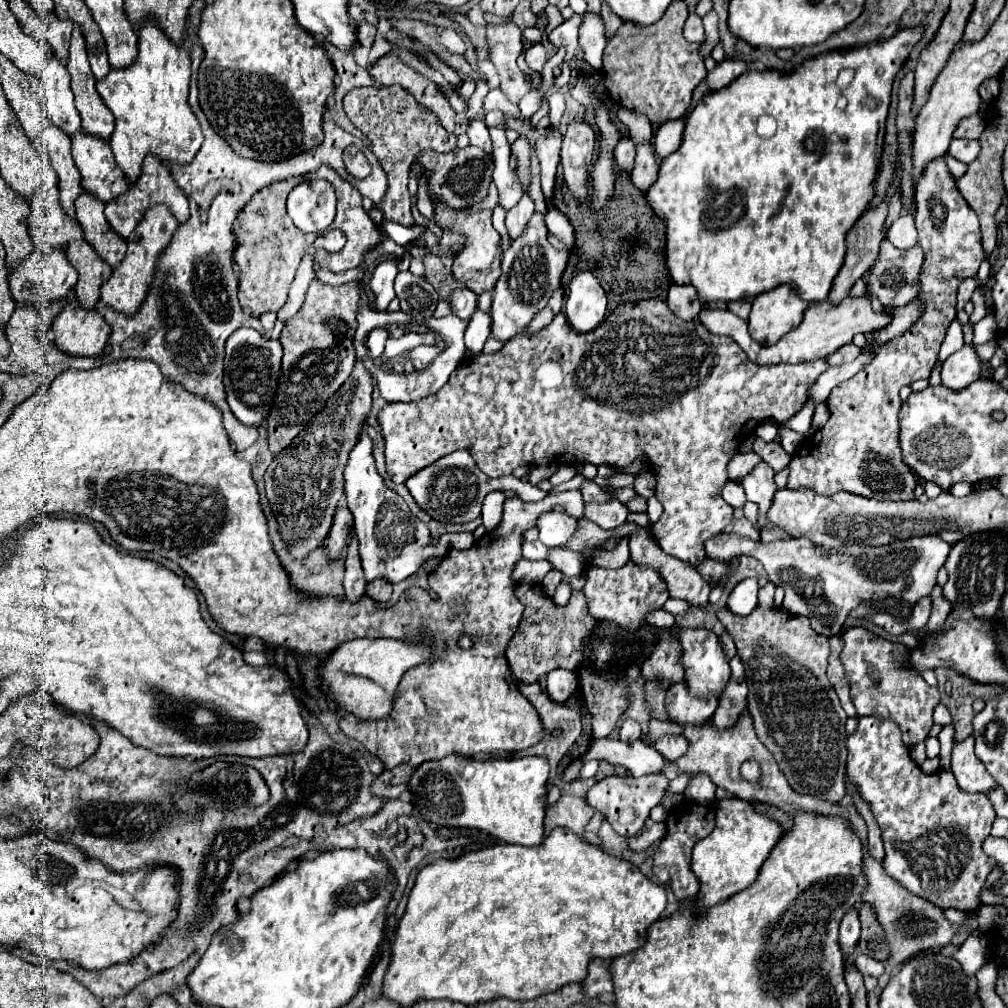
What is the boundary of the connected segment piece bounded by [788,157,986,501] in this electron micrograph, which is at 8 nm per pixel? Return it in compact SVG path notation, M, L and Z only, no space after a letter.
M944 157L932 159L928 167L924 169L924 173L920 175L916 183L914 217L916 217L916 229L918 229L918 243L924 249L924 265L922 265L922 275L920 275L922 289L918 293L926 301L924 315L902 337L892 339L884 347L878 347L872 363L866 369L862 369L852 379L832 389L828 397L830 419L820 431L816 431L810 439L806 439L800 451L792 457L788 489L812 487L814 491L820 491L822 495L832 495L840 489L846 489L846 491L858 493L862 497L872 497L872 499L874 497L890 499L890 501L912 501L914 499L914 489L918 481L916 481L916 475L904 465L902 455L900 455L900 445L898 445L898 429L900 429L898 411L902 405L898 391L904 385L910 385L912 381L930 377L930 371L936 365L944 335L956 317L956 289L962 283L962 279L976 277L978 267L986 257L980 245L980 225L978 225L976 213L970 209L970 205L960 195L956 187L956 179L948 171Z

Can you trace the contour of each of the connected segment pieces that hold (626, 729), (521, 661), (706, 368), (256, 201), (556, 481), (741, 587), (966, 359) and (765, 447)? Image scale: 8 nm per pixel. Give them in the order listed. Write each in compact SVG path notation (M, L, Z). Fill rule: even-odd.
M626 719L622 723L622 727L620 727L620 739L622 741L636 741L636 739L640 739L640 735L642 735L642 729L634 719Z
M520 583L520 601L524 603L524 615L516 635L506 649L506 661L514 677L522 683L534 683L560 667L574 671L586 659L584 651L588 641L598 631L598 621L588 613L584 591L574 591L570 601L560 607L542 591L542 585Z
M644 299L640 303L628 303L628 305L618 305L618 309L608 315L604 319L604 323L600 323L600 327L596 327L590 333L578 333L570 327L570 323L566 321L566 315L556 315L554 321L544 327L542 331L534 333L534 335L516 335L514 339L510 339L508 343L504 343L504 347L496 353L478 353L474 359L468 359L468 363L464 361L448 379L448 383L434 395L418 401L418 403L390 403L380 411L380 425L384 431L384 439L386 439L386 471L392 477L394 483L404 483L410 475L414 475L416 471L420 471L422 467L426 467L428 463L434 463L436 459L454 453L458 449L470 449L472 457L476 461L476 465L488 475L488 477L502 477L502 475L510 475L516 467L520 465L548 465L548 463L594 463L594 465L616 465L616 467L628 467L634 459L646 455L652 471L656 478L655 497L663 506L663 513L660 521L656 525L652 525L652 533L658 539L658 545L662 547L664 553L690 563L692 567L696 567L702 559L704 559L704 547L702 543L724 531L724 527L732 521L732 507L728 507L728 503L724 503L722 499L722 487L730 481L728 477L728 463L730 459L740 451L740 443L754 431L754 427L758 423L762 423L764 419L772 419L778 425L784 423L784 419L788 419L788 415L792 415L792 411L800 411L800 407L804 405L804 399L808 399L810 395L810 387L816 383L818 375L824 373L830 365L826 363L826 359L818 359L818 361L808 361L808 363L798 363L798 365L768 365L768 367L760 367L750 363L750 359L740 353L740 347L736 347L736 343L732 343L732 339L728 337L720 337L720 335L712 335L698 319L694 321L682 321L678 319L666 305L666 301L662 299ZM640 331L644 331L644 335L652 335L654 345L662 345L658 349L668 349L668 361L674 361L674 365L678 365L680 375L676 379L656 379L654 377L654 365L650 365L644 357L644 353L636 351L636 341L640 337ZM632 353L630 361L630 371L624 371L624 357Z
M288 177L262 187L234 221L234 261L240 269L238 299L242 309L250 311L254 317L266 311L278 311L286 303L294 273L310 243L316 239L314 233L302 233L286 213L286 197L302 181L304 177Z
M562 465L562 467L558 467L558 471L548 479L550 483L552 483L552 487L558 487L560 483L566 483L566 481L570 481L572 477L576 475L576 471L572 469L572 467L568 467L568 465Z
M742 579L728 595L728 609L736 615L748 615L758 607L758 581Z
M964 345L960 351L952 353L940 369L942 385L950 389L964 389L980 377L980 359L972 345Z
M754 439L754 451L774 469L780 471L788 465L788 453L782 449L782 445L778 441L766 443L762 439Z

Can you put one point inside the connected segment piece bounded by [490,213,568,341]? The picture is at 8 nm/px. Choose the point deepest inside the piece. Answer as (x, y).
(531, 271)

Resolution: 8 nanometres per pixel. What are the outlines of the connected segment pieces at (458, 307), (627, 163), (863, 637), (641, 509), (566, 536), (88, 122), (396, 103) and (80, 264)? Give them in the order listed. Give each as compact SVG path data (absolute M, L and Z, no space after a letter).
M460 287L450 295L450 305L454 315L460 315L460 319L470 319L478 307L478 295L474 297L472 291L468 291L466 287Z
M622 137L622 139L620 139L620 143L616 145L614 155L616 155L616 165L618 165L622 171L628 171L628 173L630 173L630 171L634 169L636 147L634 147L634 143L632 143L630 139Z
M850 627L842 637L846 641L842 663L846 677L850 679L850 697L856 705L858 715L896 721L902 729L902 741L906 747L914 747L916 743L924 741L930 727L934 725L932 713L940 703L940 693L936 687L930 687L916 671L904 667L908 649L904 645L886 641L864 627Z
M636 495L636 497L632 497L632 499L626 503L626 507L628 507L630 513L646 513L648 503L646 503L646 499L644 499L642 495Z
M550 511L550 515L540 517L540 523L536 527L540 529L540 541L546 547L560 547L574 537L574 531L578 529L578 525L580 525L580 519L568 513Z
M74 27L74 33L72 33L70 57L68 57L66 69L72 77L74 105L82 117L82 131L92 137L110 141L112 131L114 131L114 119L108 107L100 103L100 95L96 91L96 79L88 63L80 27Z
M400 85L390 87L360 87L356 91L350 91L344 97L344 111L350 117L350 121L370 139L370 147L378 161L384 167L384 173L388 177L388 189L382 201L376 205L376 209L382 211L384 221L394 221L400 225L414 225L412 217L412 199L408 193L408 173L414 163L416 153L424 149L434 151L452 151L456 147L456 135L448 133L438 117L422 107L406 89Z
M84 239L70 243L66 247L66 257L80 275L74 287L80 307L92 311L100 299L102 283L112 275L112 267L108 267Z

